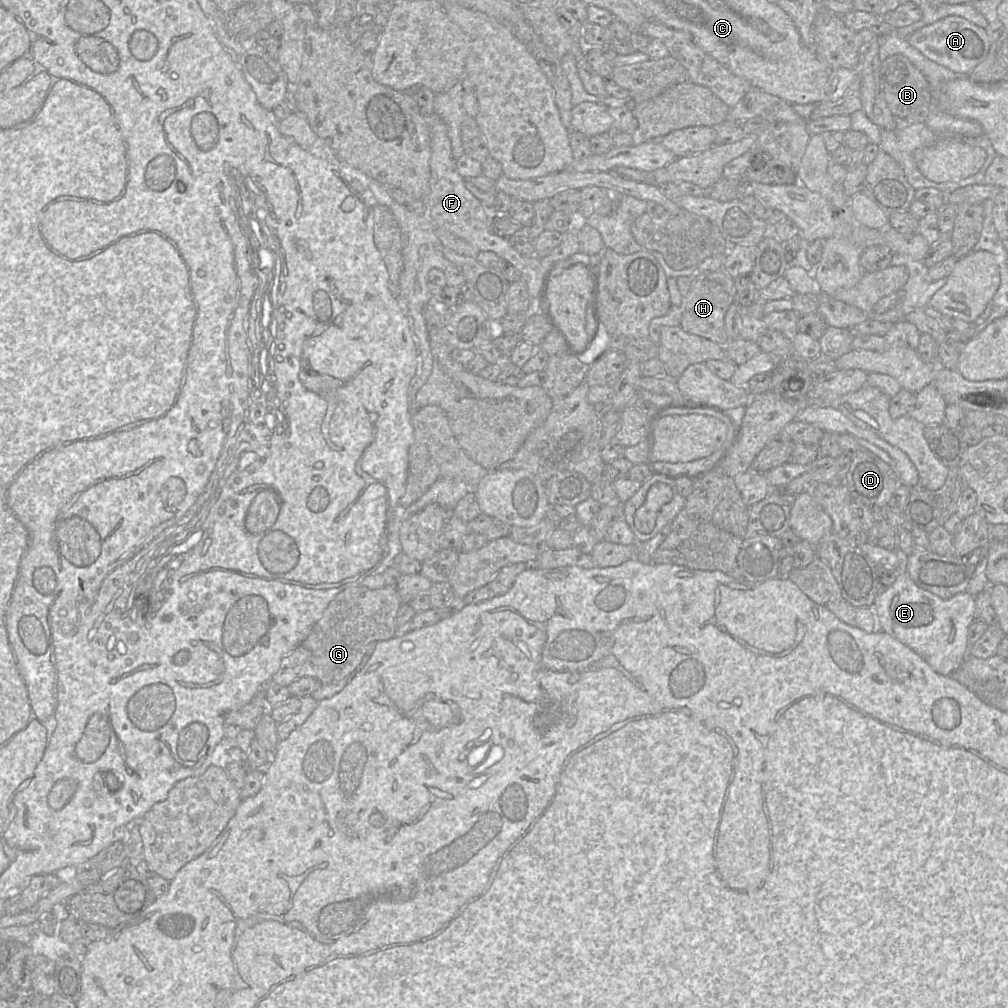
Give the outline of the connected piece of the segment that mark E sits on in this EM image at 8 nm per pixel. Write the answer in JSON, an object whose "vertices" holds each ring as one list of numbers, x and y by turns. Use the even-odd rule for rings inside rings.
{"vertices":[[903,571,890,587,878,595,873,611,877,629,911,648,941,675,951,676,968,654,968,628,976,617,976,601,966,591,942,599,919,587]]}

